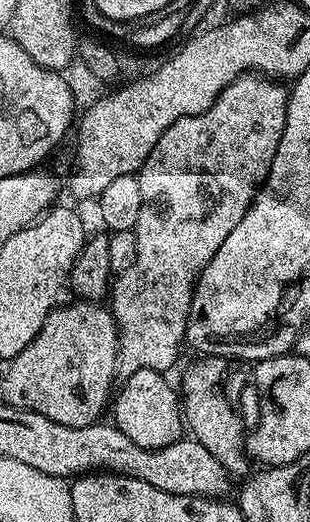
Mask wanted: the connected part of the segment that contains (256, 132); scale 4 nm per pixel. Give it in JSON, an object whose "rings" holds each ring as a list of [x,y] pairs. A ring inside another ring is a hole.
{"rings":[[[244,73],[217,96],[209,109],[173,121],[139,168],[141,213],[134,229],[137,261],[133,261],[131,268],[118,272],[109,288],[109,310],[119,329],[119,358],[115,369],[120,380],[128,379],[141,369],[167,373],[178,361],[179,350],[185,347],[187,339],[187,318],[195,283],[213,253],[221,249],[225,237],[237,229],[237,221],[245,217],[260,187],[266,183],[279,138],[287,124],[288,98],[288,88],[282,82]]]}

